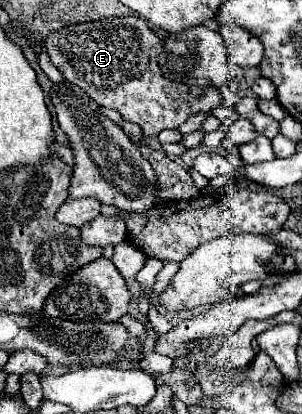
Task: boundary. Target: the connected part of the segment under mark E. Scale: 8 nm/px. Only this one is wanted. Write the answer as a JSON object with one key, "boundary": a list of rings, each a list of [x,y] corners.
{"boundary":[[[112,17],[104,21],[92,21],[92,23],[78,23],[70,27],[62,27],[58,31],[52,31],[44,47],[50,55],[50,61],[60,69],[60,73],[74,85],[82,87],[90,99],[100,103],[102,107],[114,109],[120,113],[122,121],[136,123],[144,135],[156,137],[164,129],[178,129],[188,117],[196,113],[210,113],[214,107],[220,105],[222,95],[218,89],[204,89],[202,97],[192,97],[188,87],[182,83],[170,83],[162,77],[162,71],[158,69],[158,53],[162,51],[162,41],[154,35],[154,31],[148,27],[148,23],[140,17]]]}

